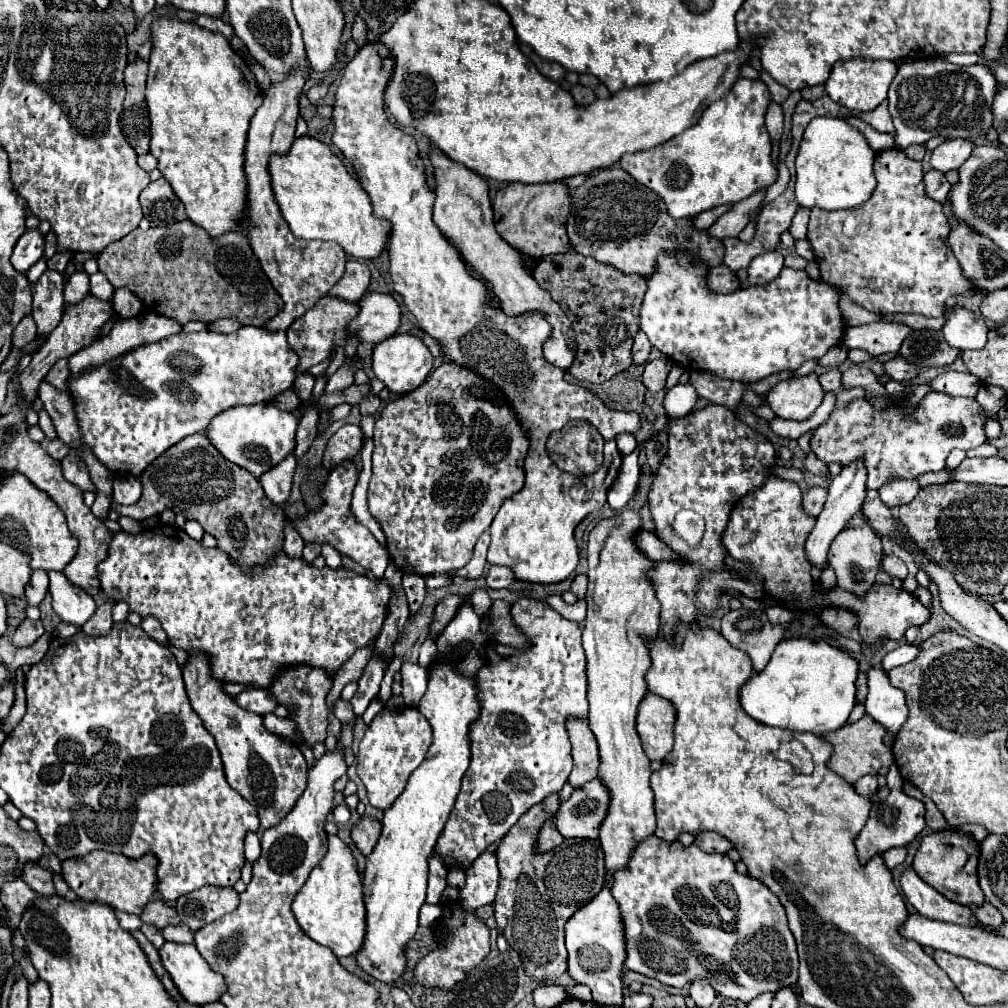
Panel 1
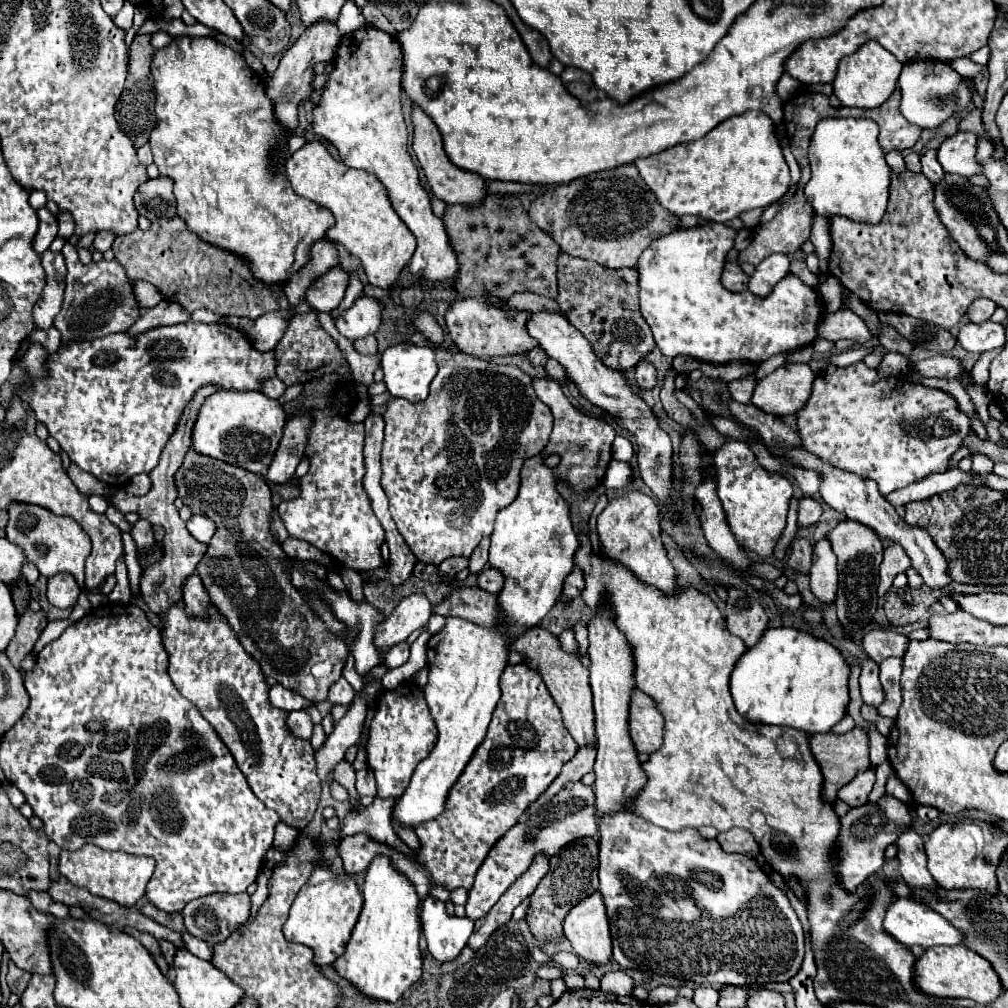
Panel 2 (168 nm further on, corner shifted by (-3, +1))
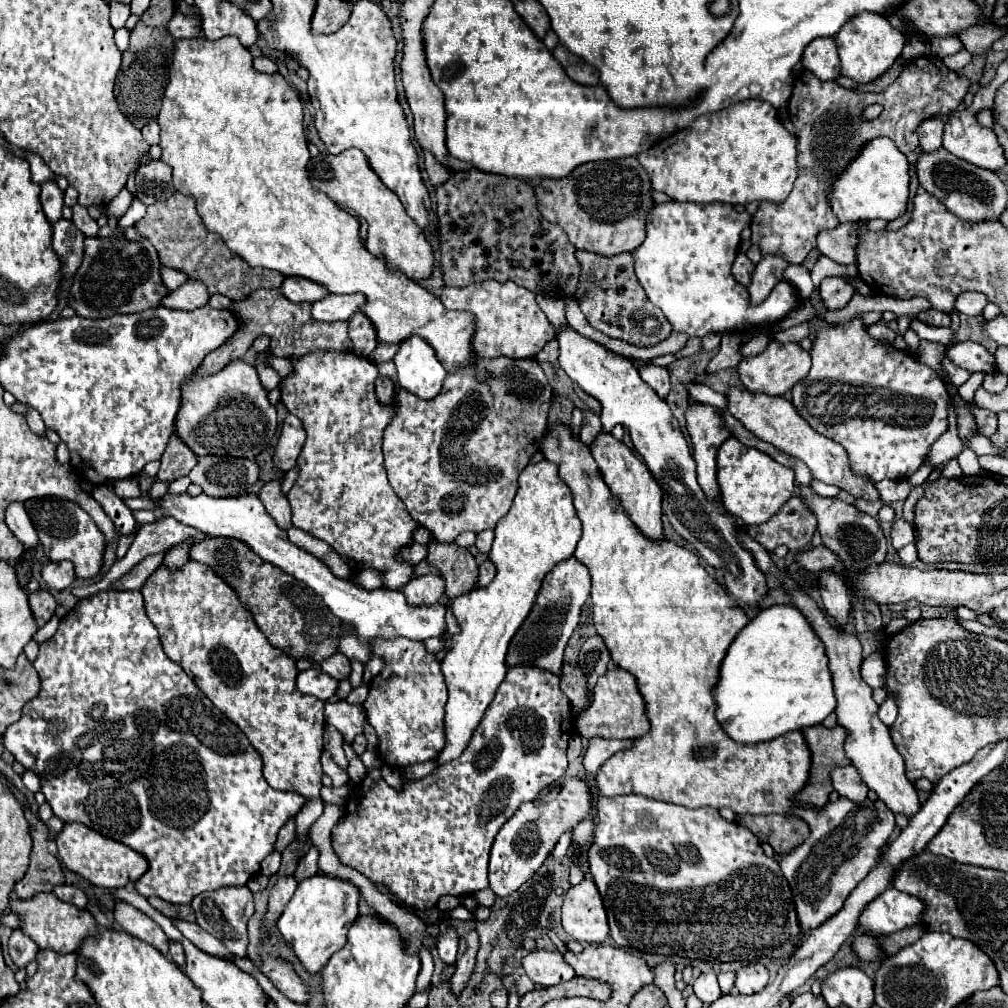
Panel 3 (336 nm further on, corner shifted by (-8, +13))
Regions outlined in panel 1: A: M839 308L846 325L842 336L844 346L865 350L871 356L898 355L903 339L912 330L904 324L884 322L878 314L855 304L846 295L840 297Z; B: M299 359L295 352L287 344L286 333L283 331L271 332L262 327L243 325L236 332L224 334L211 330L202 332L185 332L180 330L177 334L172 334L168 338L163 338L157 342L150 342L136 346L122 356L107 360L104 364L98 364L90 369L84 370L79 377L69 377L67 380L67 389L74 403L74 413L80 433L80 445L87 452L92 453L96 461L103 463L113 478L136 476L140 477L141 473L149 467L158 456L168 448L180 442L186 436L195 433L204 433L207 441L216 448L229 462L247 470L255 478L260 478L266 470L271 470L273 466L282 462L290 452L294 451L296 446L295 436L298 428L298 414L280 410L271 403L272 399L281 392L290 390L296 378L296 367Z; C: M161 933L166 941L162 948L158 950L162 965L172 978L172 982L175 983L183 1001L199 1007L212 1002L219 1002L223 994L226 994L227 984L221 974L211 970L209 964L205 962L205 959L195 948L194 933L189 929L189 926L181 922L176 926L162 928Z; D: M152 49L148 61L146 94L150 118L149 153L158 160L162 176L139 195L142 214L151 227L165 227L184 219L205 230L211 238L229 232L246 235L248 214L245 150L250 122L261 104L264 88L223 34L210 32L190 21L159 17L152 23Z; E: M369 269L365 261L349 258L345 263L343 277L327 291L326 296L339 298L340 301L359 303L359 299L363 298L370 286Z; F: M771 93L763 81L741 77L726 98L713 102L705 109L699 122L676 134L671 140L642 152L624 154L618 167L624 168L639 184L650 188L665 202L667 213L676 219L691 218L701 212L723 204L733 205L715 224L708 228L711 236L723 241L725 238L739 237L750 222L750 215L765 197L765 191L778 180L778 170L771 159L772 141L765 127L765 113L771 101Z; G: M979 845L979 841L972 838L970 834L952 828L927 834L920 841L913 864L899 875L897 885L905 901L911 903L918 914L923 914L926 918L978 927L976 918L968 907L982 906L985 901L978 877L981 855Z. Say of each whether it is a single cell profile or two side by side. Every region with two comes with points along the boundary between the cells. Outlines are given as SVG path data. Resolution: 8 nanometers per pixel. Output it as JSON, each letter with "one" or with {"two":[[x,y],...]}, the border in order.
{"A":{"two":[[880,319],[859,325],[846,326]]},"B":{"two":[[270,402],[259,401],[244,405],[233,405],[222,409],[207,423],[204,432]]},"C":{"two":[[166,941],[180,943],[193,943]]},"D":{"two":[[162,176],[169,182],[170,188],[182,204],[187,218]]},"E":"one","F":{"two":[[764,191],[760,190],[753,193],[733,205]]},"G":{"two":[[912,864],[914,871],[924,881],[947,898],[967,907]]}}

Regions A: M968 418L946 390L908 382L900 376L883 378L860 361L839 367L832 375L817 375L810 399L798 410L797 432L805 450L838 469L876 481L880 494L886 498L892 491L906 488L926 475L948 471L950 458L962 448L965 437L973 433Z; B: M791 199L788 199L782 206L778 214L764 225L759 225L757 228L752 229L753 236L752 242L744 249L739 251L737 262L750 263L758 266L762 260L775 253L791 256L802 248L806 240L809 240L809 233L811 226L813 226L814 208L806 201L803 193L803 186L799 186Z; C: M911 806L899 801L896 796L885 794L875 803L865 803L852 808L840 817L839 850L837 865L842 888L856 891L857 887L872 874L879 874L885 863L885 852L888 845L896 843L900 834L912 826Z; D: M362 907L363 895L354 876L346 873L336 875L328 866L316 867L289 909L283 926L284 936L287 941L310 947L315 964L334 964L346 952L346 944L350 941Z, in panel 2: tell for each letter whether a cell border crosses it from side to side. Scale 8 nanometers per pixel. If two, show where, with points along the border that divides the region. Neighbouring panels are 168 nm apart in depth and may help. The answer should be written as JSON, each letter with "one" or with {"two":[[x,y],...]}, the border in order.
{"A":"one","B":"one","C":"one","D":"one"}

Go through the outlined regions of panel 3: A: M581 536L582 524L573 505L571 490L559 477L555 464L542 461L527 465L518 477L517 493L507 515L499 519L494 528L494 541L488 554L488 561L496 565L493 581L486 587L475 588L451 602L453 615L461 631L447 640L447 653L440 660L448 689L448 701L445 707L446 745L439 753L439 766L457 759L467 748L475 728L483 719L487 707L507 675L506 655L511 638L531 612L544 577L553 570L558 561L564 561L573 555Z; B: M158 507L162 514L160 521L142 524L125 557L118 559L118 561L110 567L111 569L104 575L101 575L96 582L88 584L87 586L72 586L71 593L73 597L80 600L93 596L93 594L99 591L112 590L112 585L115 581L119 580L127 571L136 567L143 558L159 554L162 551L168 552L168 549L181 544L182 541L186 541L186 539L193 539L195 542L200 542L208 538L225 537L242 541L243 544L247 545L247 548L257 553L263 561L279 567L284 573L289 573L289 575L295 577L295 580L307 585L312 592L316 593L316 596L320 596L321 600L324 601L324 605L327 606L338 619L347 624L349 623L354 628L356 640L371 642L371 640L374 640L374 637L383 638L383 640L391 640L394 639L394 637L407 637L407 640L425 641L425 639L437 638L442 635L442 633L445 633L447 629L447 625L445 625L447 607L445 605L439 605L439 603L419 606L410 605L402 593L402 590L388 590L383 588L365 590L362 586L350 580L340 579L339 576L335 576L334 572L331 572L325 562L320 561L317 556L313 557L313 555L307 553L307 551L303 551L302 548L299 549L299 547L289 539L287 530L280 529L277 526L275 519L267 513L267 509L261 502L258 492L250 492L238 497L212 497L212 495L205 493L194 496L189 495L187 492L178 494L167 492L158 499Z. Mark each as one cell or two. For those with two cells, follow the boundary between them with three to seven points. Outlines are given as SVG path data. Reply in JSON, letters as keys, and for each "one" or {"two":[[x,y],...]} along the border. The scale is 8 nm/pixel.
{"A":"one","B":{"two":[[161,517],[171,516],[184,524],[204,532],[208,537]]}}

